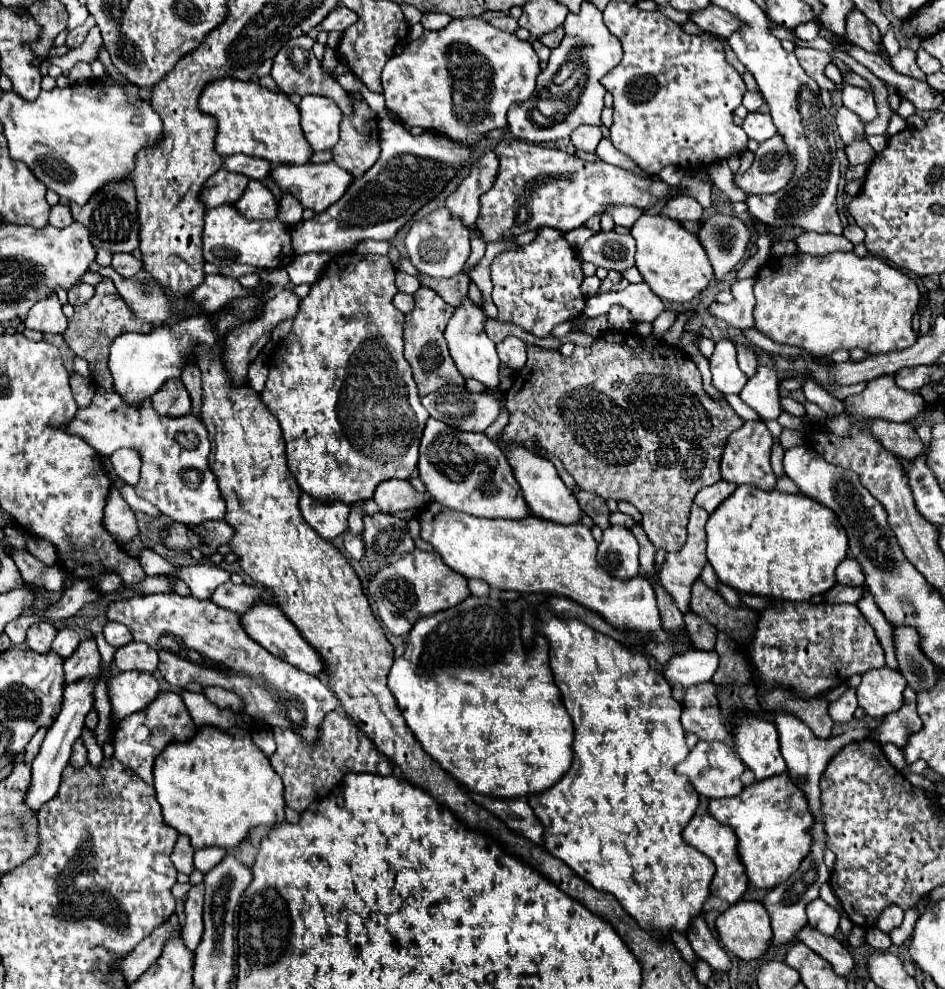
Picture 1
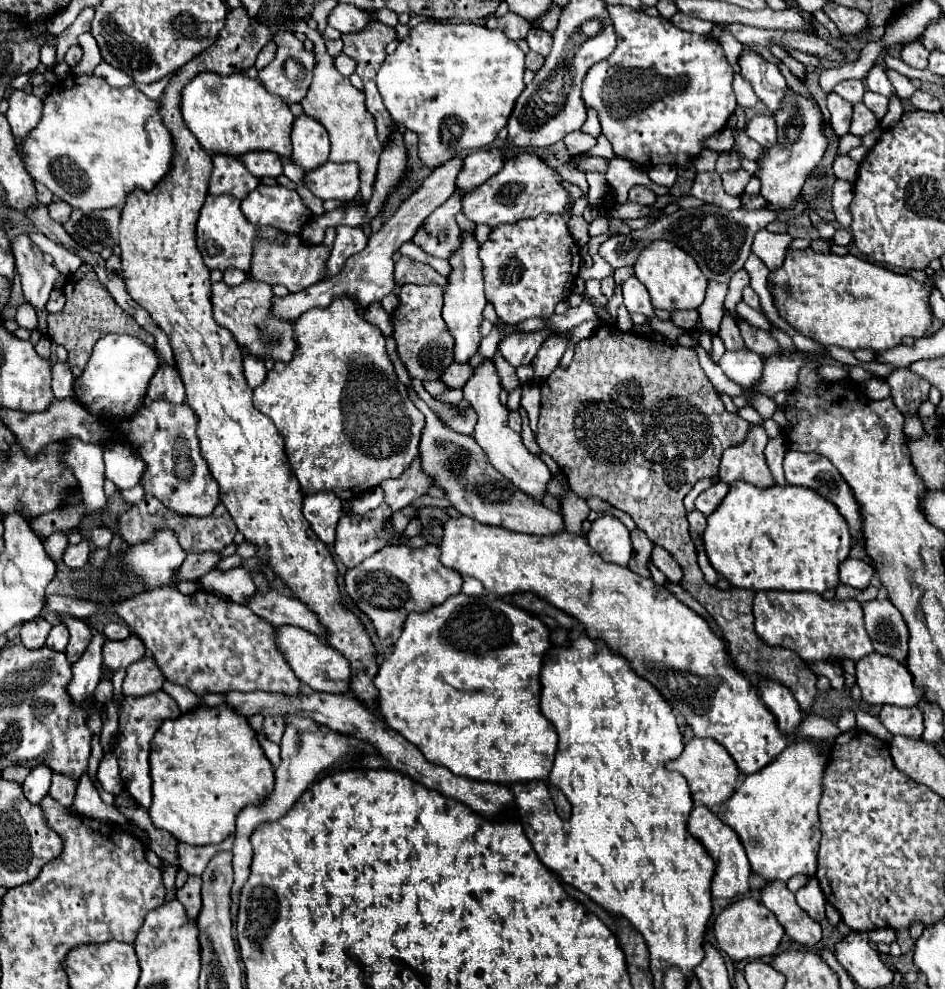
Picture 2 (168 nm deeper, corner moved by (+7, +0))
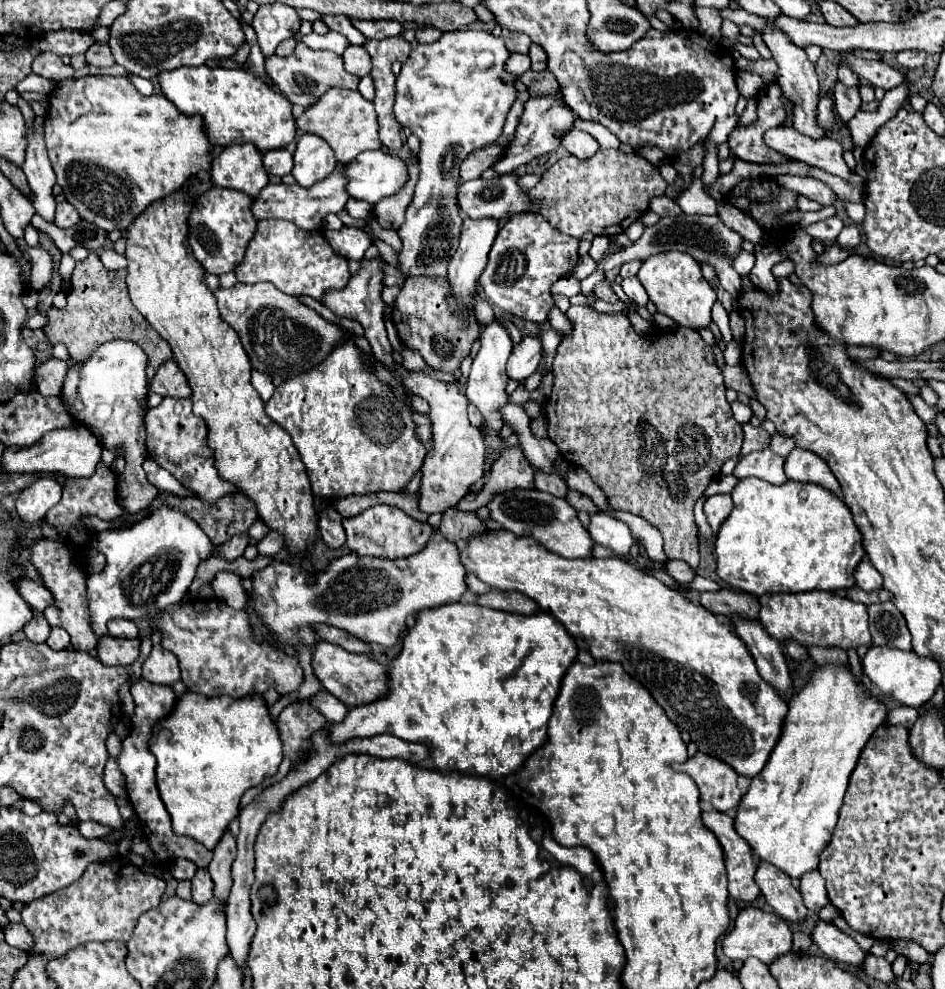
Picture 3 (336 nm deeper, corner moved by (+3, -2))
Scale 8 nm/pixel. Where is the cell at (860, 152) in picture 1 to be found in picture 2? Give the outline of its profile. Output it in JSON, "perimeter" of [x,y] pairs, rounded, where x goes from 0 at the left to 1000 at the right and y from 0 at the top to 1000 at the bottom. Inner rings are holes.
{"perimeter":[[[910,102],[904,106],[904,118],[902,118],[902,128],[899,128],[899,134],[902,137],[916,137],[921,132],[925,132],[929,128],[929,120],[927,116]]]}

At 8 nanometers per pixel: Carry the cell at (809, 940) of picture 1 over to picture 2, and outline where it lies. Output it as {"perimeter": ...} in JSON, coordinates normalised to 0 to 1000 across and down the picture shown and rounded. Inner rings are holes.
{"perimeter":[[[811,893],[806,897],[806,913],[823,927],[836,949],[855,958],[861,958],[870,949],[868,935],[844,917],[842,907],[832,899],[832,893]]]}

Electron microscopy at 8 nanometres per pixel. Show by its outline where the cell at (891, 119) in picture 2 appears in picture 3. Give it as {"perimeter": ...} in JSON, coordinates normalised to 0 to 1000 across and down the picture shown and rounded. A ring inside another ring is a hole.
{"perimeter":[[[891,54],[889,64],[897,66],[910,80],[916,80],[921,86],[933,88],[938,92],[950,88],[957,82],[957,76],[944,70],[942,66],[938,66],[935,62],[916,62],[902,54]]]}

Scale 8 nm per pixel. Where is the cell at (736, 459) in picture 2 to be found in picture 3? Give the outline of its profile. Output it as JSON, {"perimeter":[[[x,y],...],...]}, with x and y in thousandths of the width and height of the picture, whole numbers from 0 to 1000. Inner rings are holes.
{"perimeter":[[[815,454],[783,462],[775,480],[781,484],[802,482],[817,490],[828,490],[834,486],[834,482],[830,480],[830,464],[823,462],[821,458],[817,458]]]}

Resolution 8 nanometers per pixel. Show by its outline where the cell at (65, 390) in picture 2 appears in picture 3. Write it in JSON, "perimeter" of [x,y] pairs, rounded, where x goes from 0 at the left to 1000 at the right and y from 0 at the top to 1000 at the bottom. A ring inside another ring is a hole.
{"perimeter":[[[51,363],[47,365],[42,371],[40,371],[40,377],[38,377],[38,383],[36,383],[36,389],[38,389],[38,395],[44,397],[44,399],[63,399],[66,397],[66,385],[70,383],[70,377],[72,377],[72,367],[70,365],[63,365],[63,363]]]}

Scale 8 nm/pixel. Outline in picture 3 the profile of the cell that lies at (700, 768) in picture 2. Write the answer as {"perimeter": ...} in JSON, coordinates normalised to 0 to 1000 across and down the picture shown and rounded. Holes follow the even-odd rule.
{"perimeter":[[[739,759],[726,771],[711,774],[711,778],[728,782],[741,798],[741,808],[760,820],[768,822],[772,818],[779,818],[783,812],[785,800],[779,794],[781,784],[770,774],[764,774],[764,769],[758,765],[747,765]]]}

